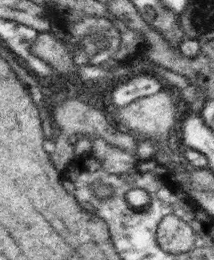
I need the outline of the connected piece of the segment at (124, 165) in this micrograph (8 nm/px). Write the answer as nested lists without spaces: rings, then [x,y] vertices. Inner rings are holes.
[[[92,138],[90,154],[96,156],[104,172],[109,174],[122,174],[128,172],[139,161],[139,154],[124,152],[102,138]]]

